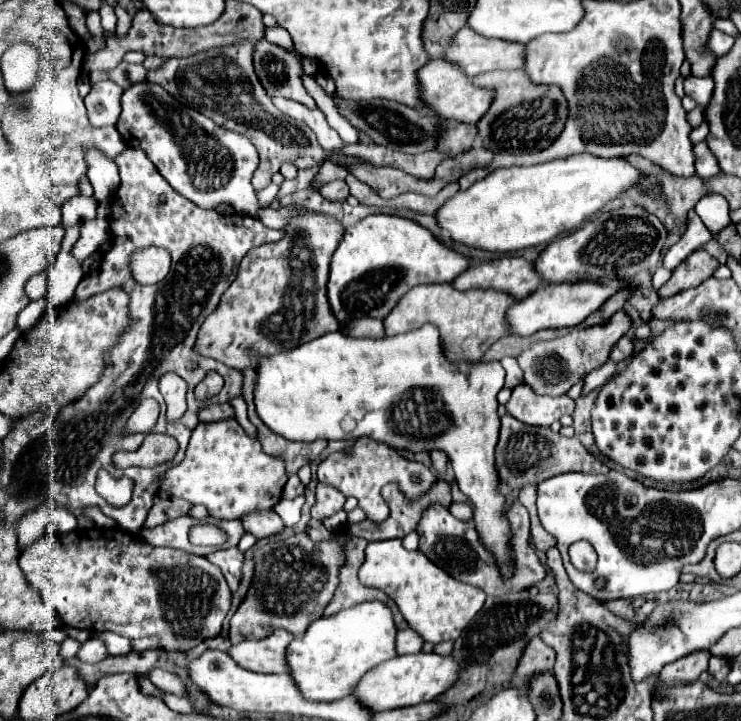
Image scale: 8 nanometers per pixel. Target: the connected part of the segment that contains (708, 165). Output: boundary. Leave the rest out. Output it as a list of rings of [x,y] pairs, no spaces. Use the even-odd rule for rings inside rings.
[[[705,141],[697,143],[697,145],[693,147],[693,153],[695,153],[695,171],[697,171],[699,177],[707,179],[707,177],[711,177],[711,175],[721,173],[721,169],[717,167],[717,161],[715,161],[713,153],[709,151],[709,147],[705,145]]]

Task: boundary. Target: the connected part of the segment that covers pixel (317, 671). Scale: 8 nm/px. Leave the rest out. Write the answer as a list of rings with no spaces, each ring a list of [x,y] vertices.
[[[379,601],[361,603],[357,607],[339,611],[333,617],[317,619],[309,625],[303,637],[295,637],[287,651],[285,661],[289,675],[295,679],[297,689],[305,699],[335,701],[351,693],[353,685],[375,665],[393,659],[395,653],[395,623],[387,605]]]

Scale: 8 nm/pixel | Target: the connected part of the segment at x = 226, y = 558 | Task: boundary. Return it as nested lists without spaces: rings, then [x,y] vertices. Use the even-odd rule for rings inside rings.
[[[233,547],[233,549],[221,549],[221,551],[215,551],[215,553],[209,553],[205,557],[223,571],[229,589],[235,591],[237,583],[239,583],[239,577],[241,577],[243,553],[237,547]]]

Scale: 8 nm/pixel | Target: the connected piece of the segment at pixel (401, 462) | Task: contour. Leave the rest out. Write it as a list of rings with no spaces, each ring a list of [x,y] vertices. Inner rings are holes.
[[[357,439],[353,443],[353,449],[347,449],[347,453],[345,451],[331,453],[323,463],[319,463],[317,479],[319,483],[329,483],[337,487],[345,497],[355,497],[359,501],[359,507],[367,513],[367,517],[375,523],[381,523],[389,517],[389,507],[379,495],[383,485],[397,483],[399,489],[405,493],[405,497],[413,501],[425,495],[433,487],[433,483],[437,481],[437,475],[423,463],[401,457],[397,451],[393,451],[393,447],[385,447],[385,443],[377,443],[373,439]],[[415,473],[421,477],[419,485],[411,483],[411,475]]]

